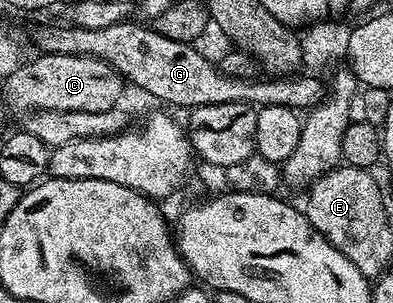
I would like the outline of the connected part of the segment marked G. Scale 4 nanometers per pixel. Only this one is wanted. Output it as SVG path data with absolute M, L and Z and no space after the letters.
M129 20L102 30L84 30L75 24L57 27L54 22L46 22L48 48L44 54L98 57L121 73L123 79L129 83L131 81L148 95L172 106L186 108L185 110L193 110L202 105L222 105L230 101L240 101L257 107L280 105L295 110L309 110L328 95L327 83L314 74L272 76L266 78L268 80L226 75L194 44L175 42L172 38L164 37L156 28L134 23L135 21Z

